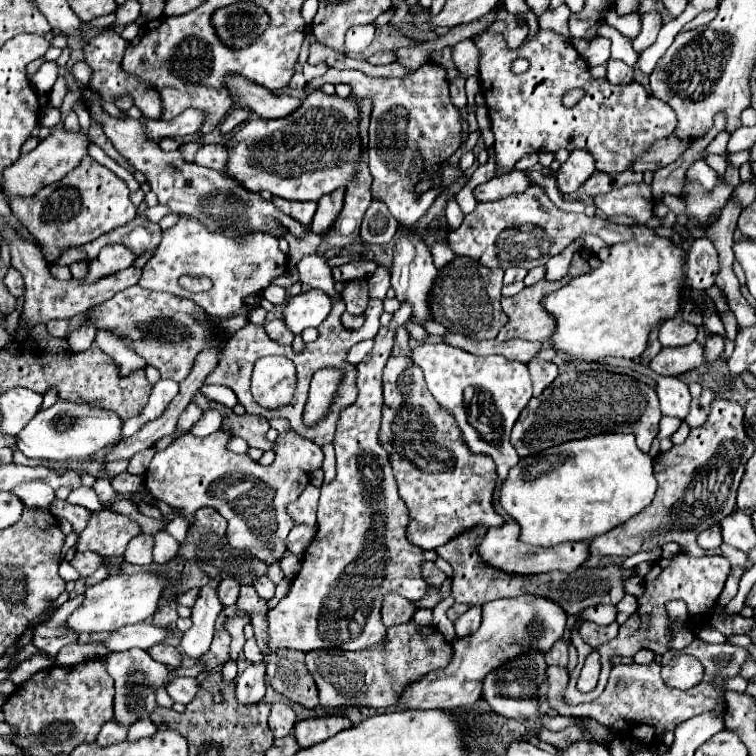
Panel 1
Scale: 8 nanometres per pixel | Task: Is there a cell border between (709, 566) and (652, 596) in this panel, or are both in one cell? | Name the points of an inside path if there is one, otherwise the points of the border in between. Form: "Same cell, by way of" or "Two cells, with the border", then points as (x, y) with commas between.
Same cell, by way of (695, 568)

